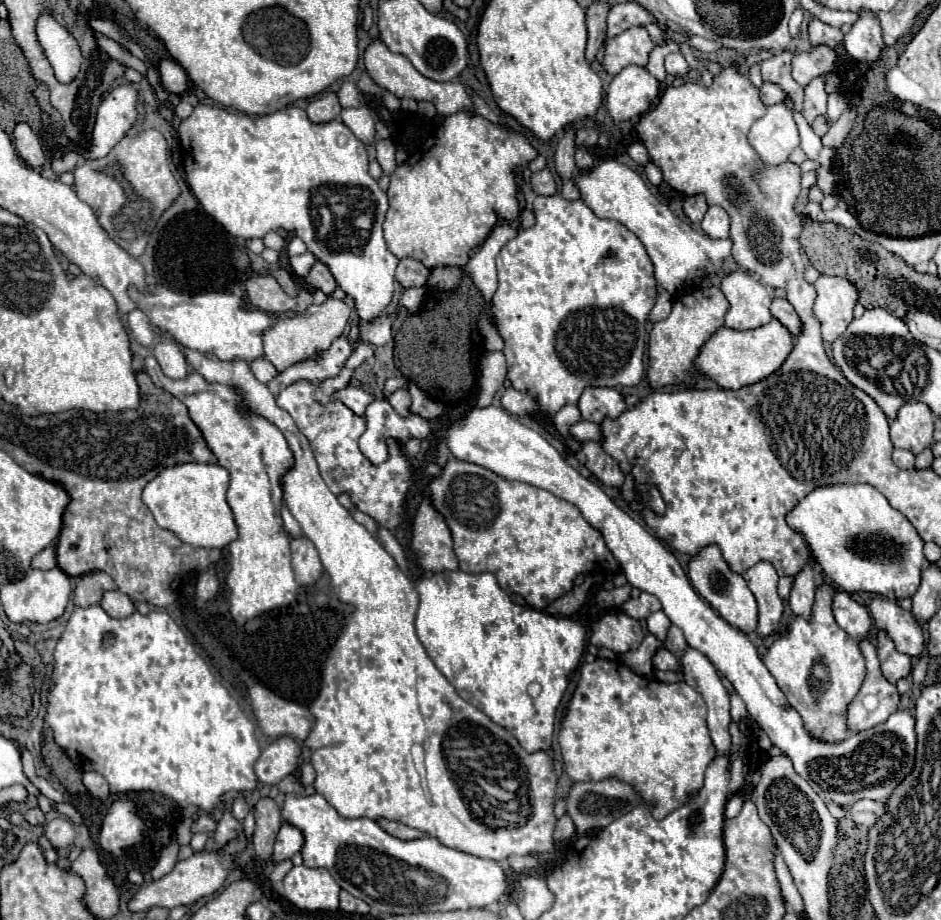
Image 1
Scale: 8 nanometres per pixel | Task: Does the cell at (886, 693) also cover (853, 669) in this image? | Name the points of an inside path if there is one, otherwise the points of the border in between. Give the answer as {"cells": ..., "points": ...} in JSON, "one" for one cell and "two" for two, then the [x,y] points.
{"cells":"two","points":[[849,733],[847,709],[850,702],[858,695],[867,676],[864,656],[860,652],[858,641]]}

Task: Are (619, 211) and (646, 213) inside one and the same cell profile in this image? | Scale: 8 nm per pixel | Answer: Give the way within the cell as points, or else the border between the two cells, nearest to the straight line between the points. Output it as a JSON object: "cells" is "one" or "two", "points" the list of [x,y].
{"cells":"one","points":[[632,214]]}

